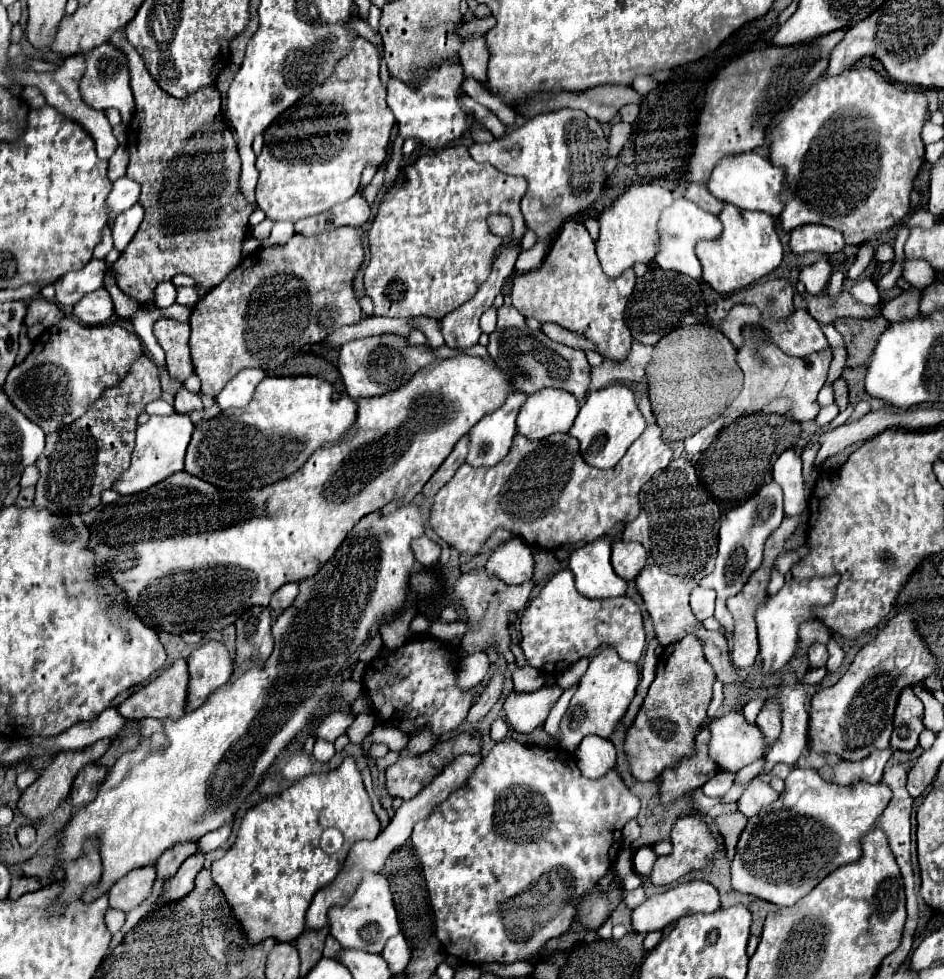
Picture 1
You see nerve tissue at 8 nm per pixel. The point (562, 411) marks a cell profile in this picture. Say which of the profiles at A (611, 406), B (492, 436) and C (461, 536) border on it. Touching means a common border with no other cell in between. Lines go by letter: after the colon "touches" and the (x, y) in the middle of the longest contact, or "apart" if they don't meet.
A: touches (576, 417)
B: touches (518, 413)
C: touches (541, 438)

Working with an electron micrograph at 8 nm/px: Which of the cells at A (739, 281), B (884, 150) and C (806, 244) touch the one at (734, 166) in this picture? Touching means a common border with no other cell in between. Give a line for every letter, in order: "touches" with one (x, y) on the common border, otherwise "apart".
A: touches (751, 209)
B: touches (781, 184)
C: apart

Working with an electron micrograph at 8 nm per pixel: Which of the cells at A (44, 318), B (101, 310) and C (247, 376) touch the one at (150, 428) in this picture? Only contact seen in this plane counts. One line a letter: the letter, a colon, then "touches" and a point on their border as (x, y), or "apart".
A: apart
B: apart
C: apart

